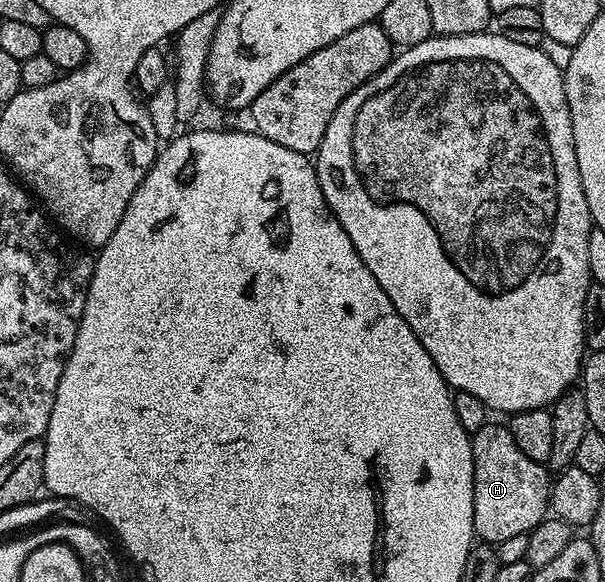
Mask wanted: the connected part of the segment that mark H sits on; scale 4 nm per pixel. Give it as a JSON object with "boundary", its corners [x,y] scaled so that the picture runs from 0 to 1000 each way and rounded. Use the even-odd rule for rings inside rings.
{"boundary":[[[808,723],[779,749],[783,785],[783,909],[788,928],[825,936],[843,923],[871,919],[883,911],[909,878],[909,809],[901,797],[876,792],[841,744],[831,725]]]}

